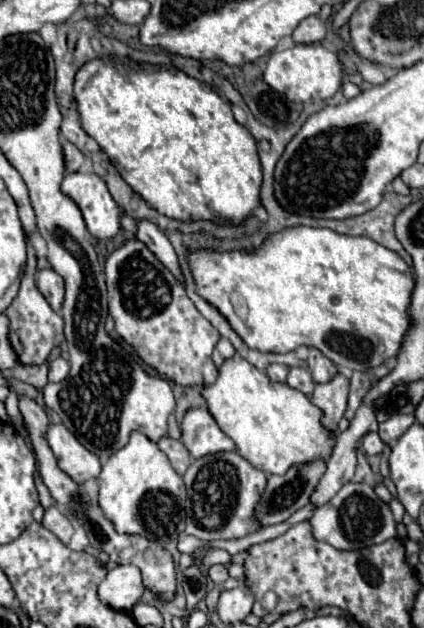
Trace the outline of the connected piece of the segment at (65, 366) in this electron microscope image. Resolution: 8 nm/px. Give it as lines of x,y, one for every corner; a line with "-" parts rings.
55,358
49,362
49,382
63,382
69,374
69,362
65,358

